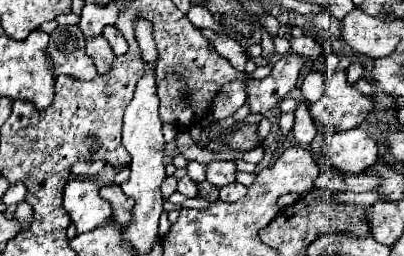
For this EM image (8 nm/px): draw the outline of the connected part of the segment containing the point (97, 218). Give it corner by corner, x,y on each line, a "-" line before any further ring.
72,178
63,190
63,206
77,226
77,234
103,226
111,216
111,206
99,196
99,186
85,178

